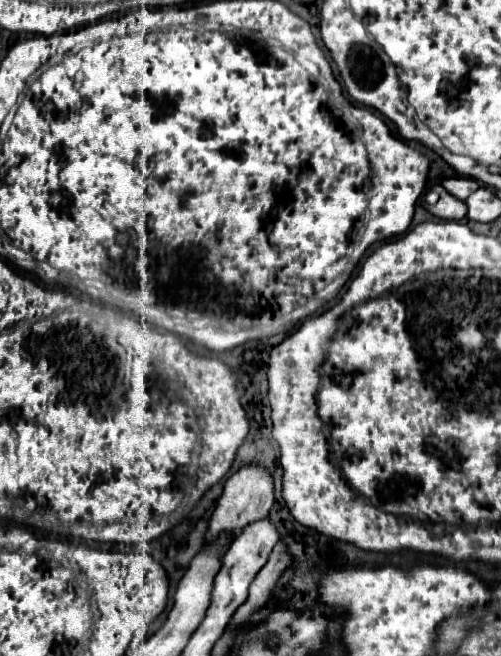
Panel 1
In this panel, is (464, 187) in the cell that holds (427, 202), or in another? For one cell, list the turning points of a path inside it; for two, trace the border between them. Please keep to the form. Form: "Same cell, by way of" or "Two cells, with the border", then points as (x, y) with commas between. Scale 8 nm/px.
Two cells, with the border (441, 183), (441, 185), (450, 194), (452, 194), (452, 196), (455, 196), (456, 198), (465, 201)

